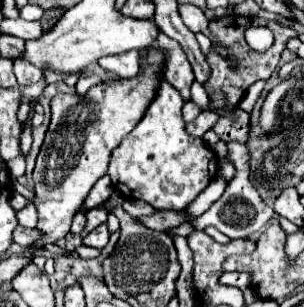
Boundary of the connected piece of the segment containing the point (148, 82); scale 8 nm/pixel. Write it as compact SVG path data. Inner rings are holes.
M150 49L136 77L100 83L82 97L76 93L60 93L52 99L50 129L34 167L34 205L38 209L36 227L44 231L46 237L44 241L34 243L32 249L36 249L40 243L54 243L70 231L72 217L84 205L84 199L88 197L94 183L106 173L112 151L136 127L146 107L150 105L162 77L162 63L162 53Z

